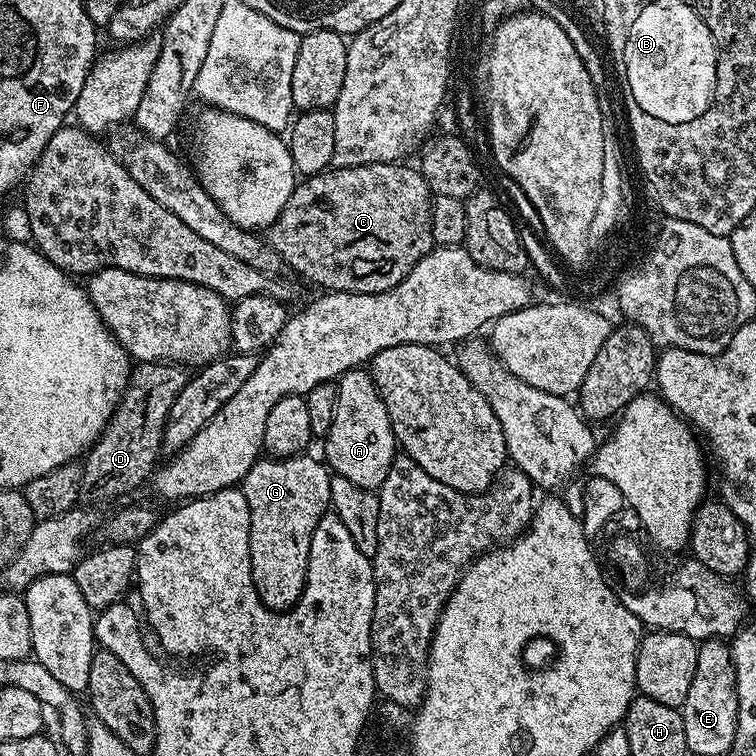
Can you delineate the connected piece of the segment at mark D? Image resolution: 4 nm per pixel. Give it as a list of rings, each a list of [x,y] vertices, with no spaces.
[[[140,362],[131,369],[124,397],[108,419],[100,439],[92,445],[83,461],[80,491],[85,501],[93,500],[88,501],[93,505],[104,504],[107,500],[116,500],[149,483],[158,467],[156,459],[162,456],[170,408],[190,379],[189,373],[184,372],[187,371],[181,365],[167,362]]]

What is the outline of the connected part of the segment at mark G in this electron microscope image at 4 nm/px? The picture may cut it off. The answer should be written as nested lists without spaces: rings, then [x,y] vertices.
[[[309,454],[261,458],[245,474],[242,491],[250,518],[250,570],[258,598],[275,612],[295,606],[304,589],[314,526],[329,511],[333,473]]]

